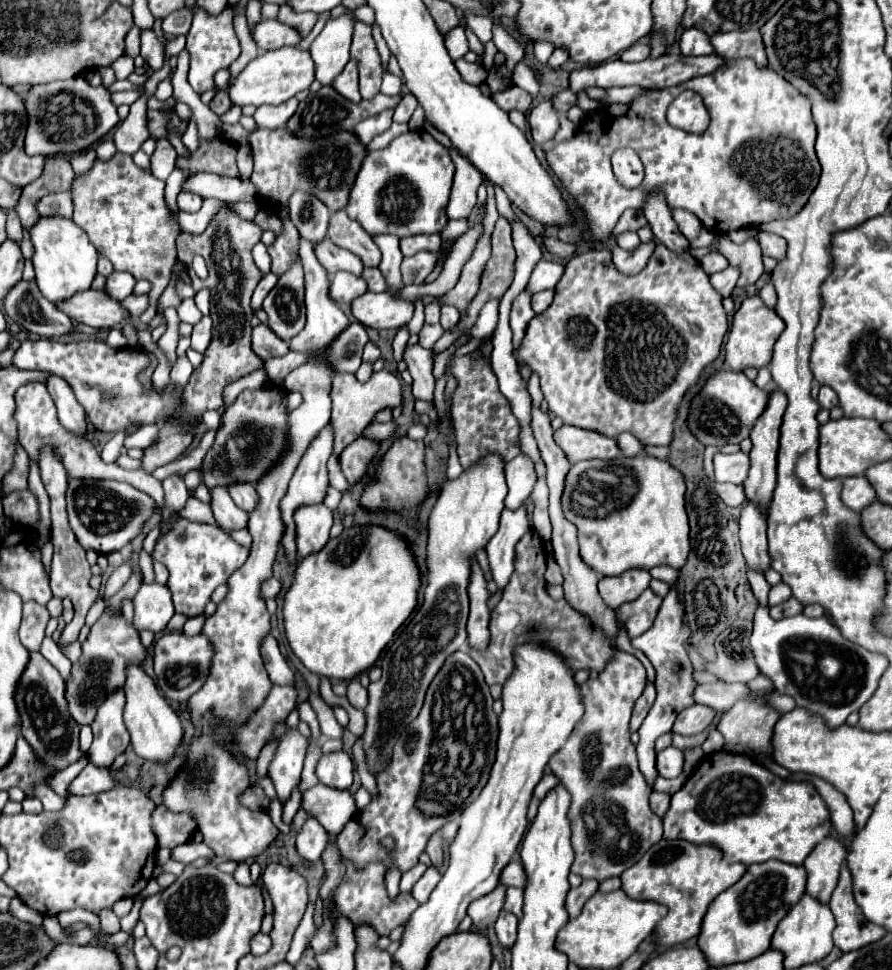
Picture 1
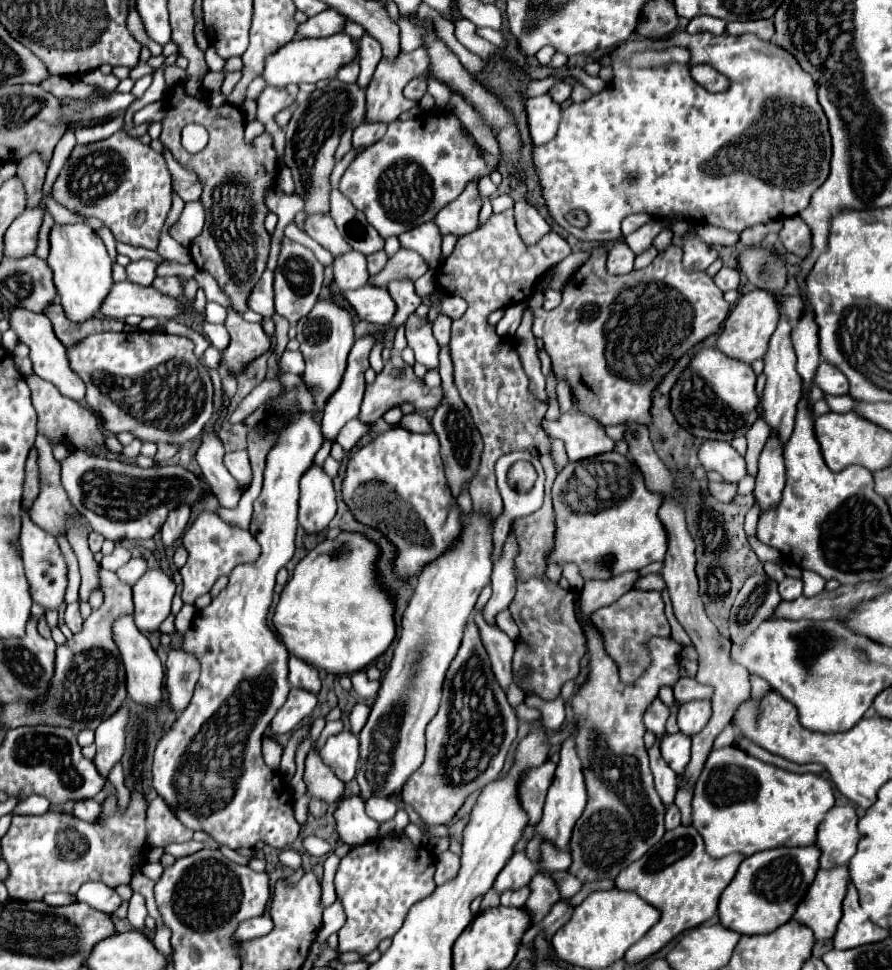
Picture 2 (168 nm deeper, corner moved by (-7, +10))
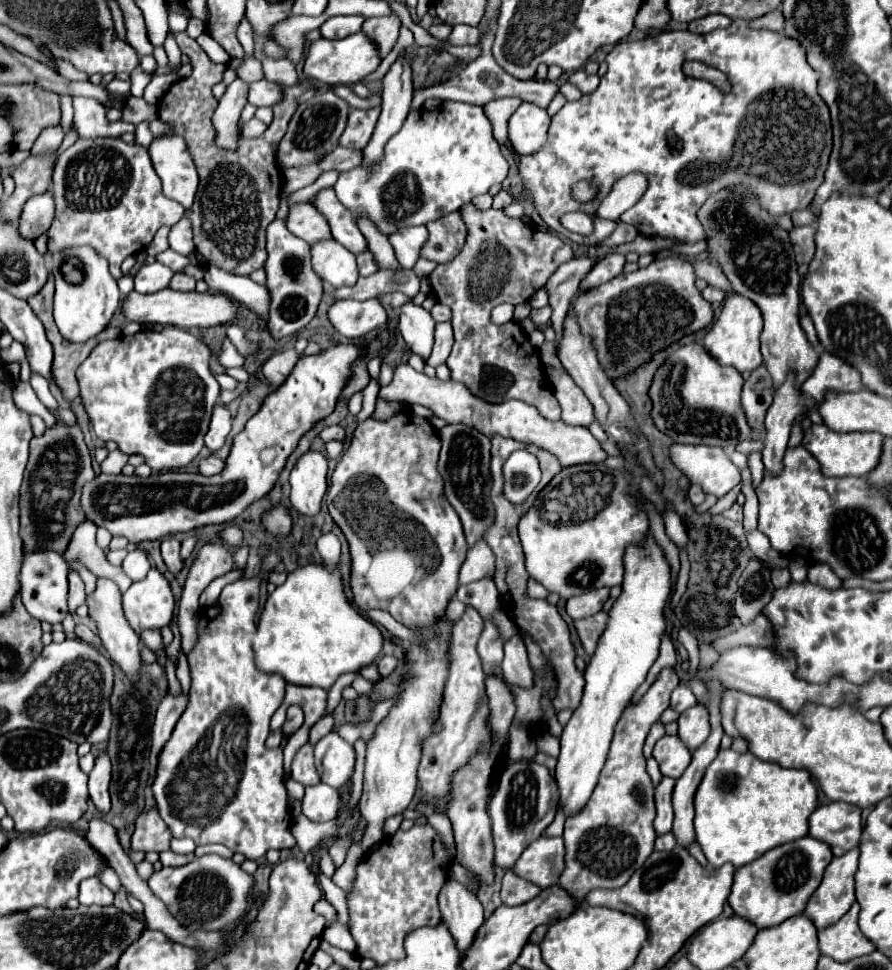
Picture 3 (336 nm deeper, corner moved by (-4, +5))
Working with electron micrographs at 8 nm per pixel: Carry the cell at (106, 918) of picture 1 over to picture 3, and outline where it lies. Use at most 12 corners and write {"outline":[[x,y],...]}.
{"outline":[[98,877],[80,883],[82,905],[112,905],[114,893]]}

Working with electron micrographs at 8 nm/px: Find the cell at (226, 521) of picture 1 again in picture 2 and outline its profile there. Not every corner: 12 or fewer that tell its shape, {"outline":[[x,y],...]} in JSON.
{"outline":[[211,428],[197,462],[223,508],[235,508],[243,488],[225,468],[223,444]]}

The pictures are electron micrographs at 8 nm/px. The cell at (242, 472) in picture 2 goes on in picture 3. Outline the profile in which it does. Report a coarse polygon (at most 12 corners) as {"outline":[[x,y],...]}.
{"outline":[[214,455],[200,461],[202,475],[216,475],[224,461]]}

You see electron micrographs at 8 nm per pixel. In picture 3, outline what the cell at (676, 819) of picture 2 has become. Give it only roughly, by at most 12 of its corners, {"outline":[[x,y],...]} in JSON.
{"outline":[[672,833],[656,839],[654,851],[672,851],[676,845]]}

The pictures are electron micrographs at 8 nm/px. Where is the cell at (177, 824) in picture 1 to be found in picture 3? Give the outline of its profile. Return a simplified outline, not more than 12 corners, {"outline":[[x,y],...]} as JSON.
{"outline":[[158,811],[136,819],[132,851],[170,849],[170,829]]}

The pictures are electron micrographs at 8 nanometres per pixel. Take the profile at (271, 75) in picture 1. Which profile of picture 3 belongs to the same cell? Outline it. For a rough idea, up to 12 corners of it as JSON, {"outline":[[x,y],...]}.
{"outline":[[364,33],[314,41],[304,75],[352,85],[382,59]]}

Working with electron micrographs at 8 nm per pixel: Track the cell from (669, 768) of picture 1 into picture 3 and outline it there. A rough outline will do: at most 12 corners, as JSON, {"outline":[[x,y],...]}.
{"outline":[[664,735],[654,759],[666,777],[678,779],[692,753],[680,737]]}

